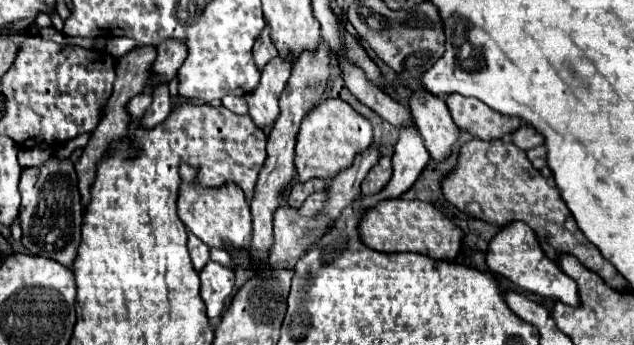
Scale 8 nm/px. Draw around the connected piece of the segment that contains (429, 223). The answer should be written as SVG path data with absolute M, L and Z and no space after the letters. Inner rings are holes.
M402 197L384 199L374 207L362 211L358 233L360 233L360 241L374 251L384 251L384 253L412 251L434 259L448 259L448 261L456 257L462 239L462 231L448 217L444 217L432 203L418 201L418 199L410 201Z

